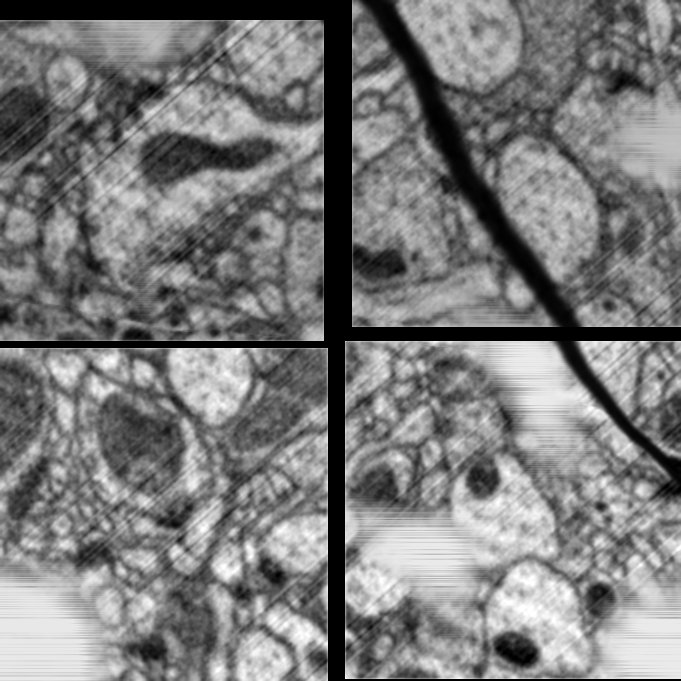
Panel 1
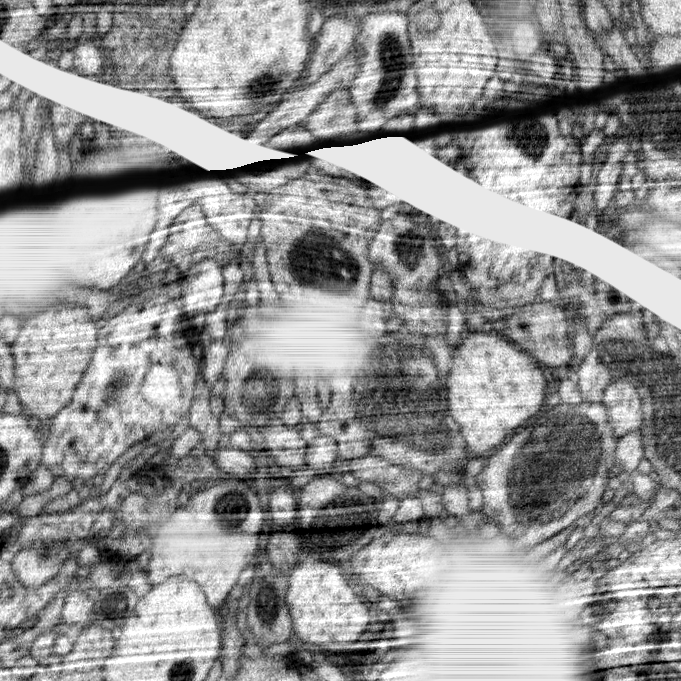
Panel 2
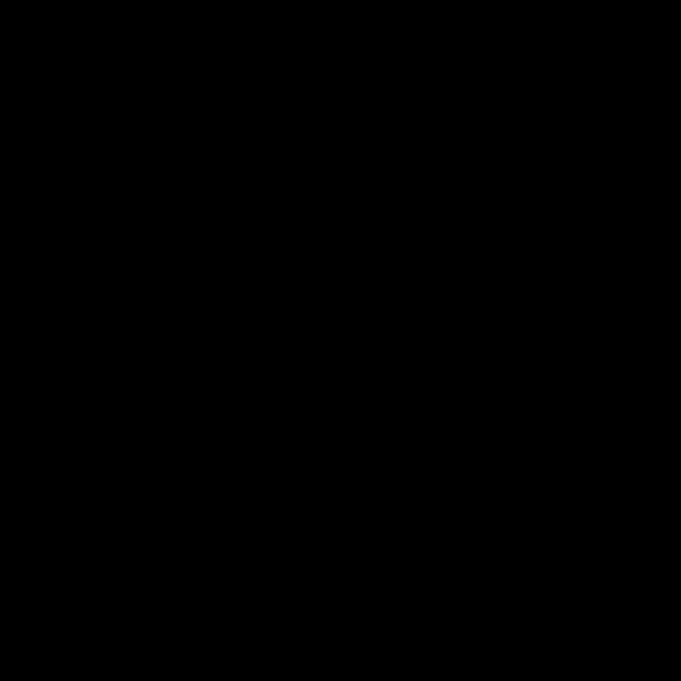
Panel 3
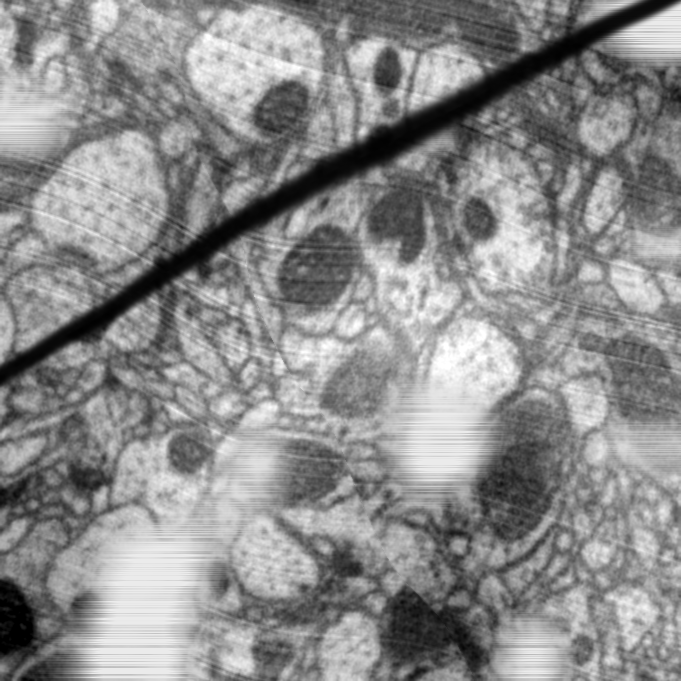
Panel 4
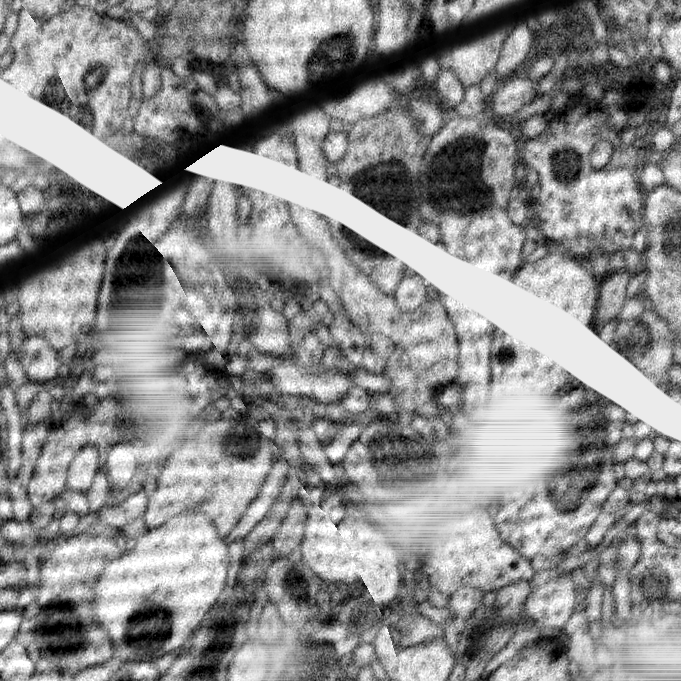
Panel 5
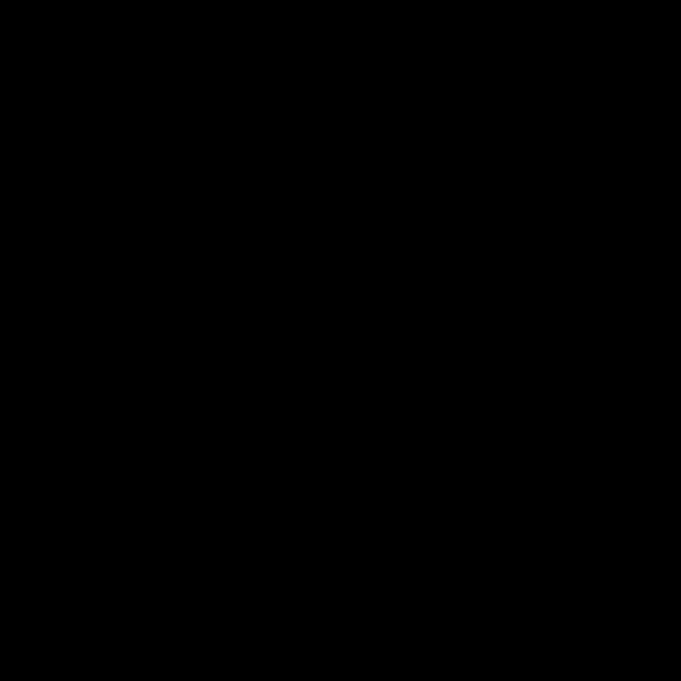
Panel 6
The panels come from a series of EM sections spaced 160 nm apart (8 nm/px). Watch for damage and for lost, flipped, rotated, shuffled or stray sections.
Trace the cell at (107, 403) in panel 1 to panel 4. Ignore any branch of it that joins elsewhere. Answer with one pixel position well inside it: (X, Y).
(507, 481)

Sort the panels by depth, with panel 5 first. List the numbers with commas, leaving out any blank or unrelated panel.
5, 4, 2, 1

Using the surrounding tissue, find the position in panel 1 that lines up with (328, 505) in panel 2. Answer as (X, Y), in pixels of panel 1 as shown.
(392, 476)

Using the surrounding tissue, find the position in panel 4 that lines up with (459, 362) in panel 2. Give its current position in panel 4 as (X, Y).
(452, 338)

